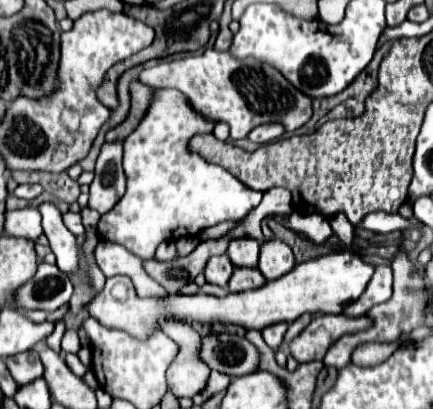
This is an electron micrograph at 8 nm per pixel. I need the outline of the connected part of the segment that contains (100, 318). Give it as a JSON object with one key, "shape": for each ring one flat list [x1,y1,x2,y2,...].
{"shape":[[336,251,306,263,296,265,274,281,266,281,258,289,228,293,226,297,214,297,206,293,196,295,166,295,166,297,138,297,132,281,126,275,114,275,106,279,104,291,100,291,90,303,84,305,90,317,108,329,124,329,128,335,146,341,164,319,196,321,196,323,232,323,244,329,264,329,268,325,286,321,292,323,304,313,342,313,344,305,356,301,370,281,374,265,368,265,354,251]]}

